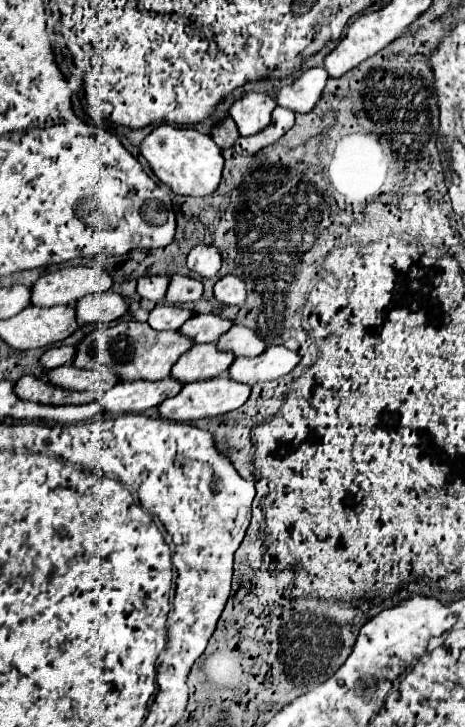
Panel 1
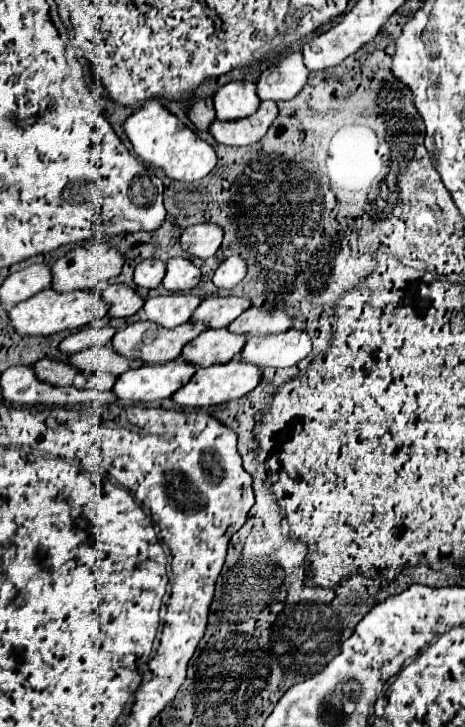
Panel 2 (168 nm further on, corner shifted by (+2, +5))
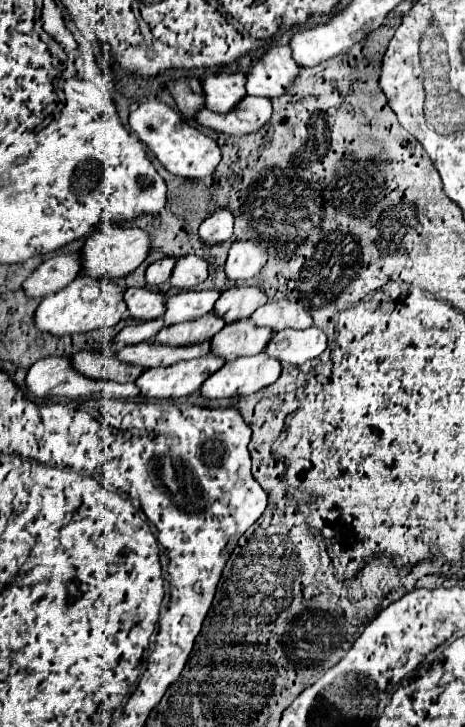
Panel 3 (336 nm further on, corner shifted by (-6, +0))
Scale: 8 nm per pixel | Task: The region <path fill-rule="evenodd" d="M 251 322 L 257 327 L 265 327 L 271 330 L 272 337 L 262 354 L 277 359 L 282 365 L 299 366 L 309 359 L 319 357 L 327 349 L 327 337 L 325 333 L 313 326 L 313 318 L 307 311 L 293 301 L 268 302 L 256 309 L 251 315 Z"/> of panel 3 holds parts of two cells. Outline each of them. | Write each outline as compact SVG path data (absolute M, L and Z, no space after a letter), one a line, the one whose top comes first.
M293 301L268 302L256 309L251 322L257 327L265 327L272 333L286 329L303 330L313 326L313 318Z
M317 327L286 329L274 332L262 354L277 359L282 365L299 366L319 357L327 349L327 337Z

